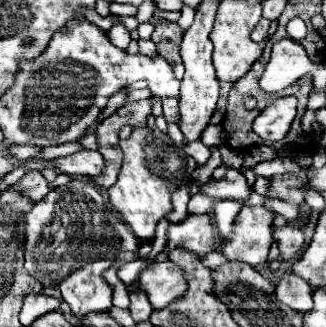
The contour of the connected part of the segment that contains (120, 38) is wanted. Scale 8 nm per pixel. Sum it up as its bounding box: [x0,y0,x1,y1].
[108,16,130,50]

